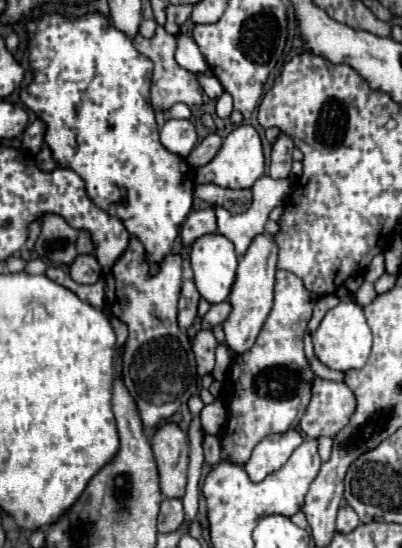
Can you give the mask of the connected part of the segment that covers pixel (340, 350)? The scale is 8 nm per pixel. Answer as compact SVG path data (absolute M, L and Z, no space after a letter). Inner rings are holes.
M343 300L335 308L331 308L313 334L313 348L317 358L333 370L345 372L351 368L363 368L371 352L371 330L365 322L363 308L353 300Z

